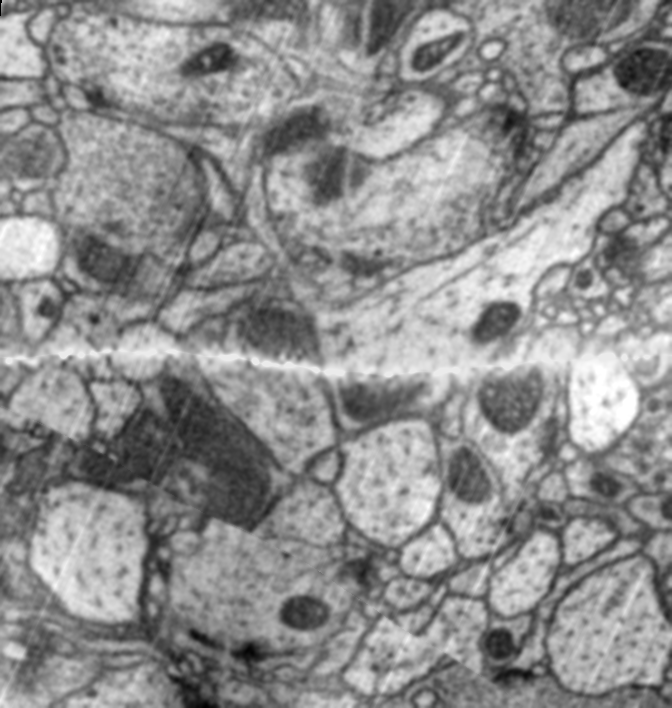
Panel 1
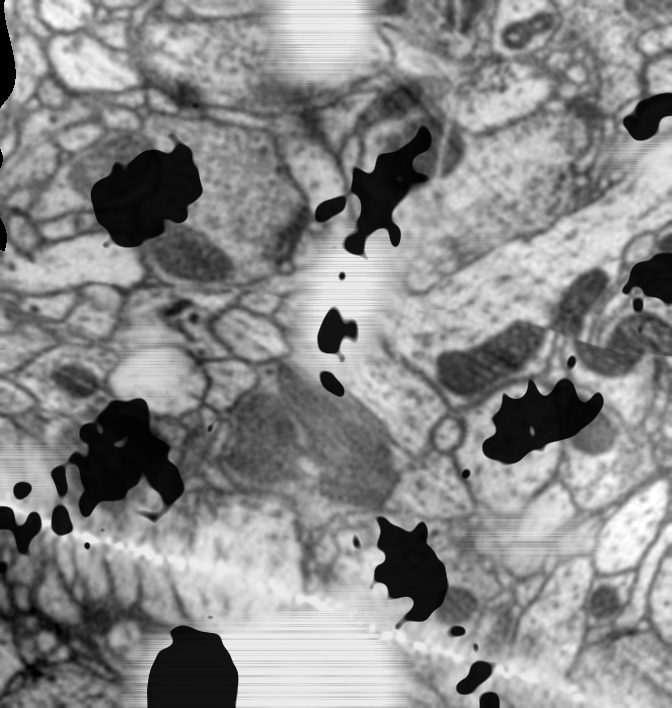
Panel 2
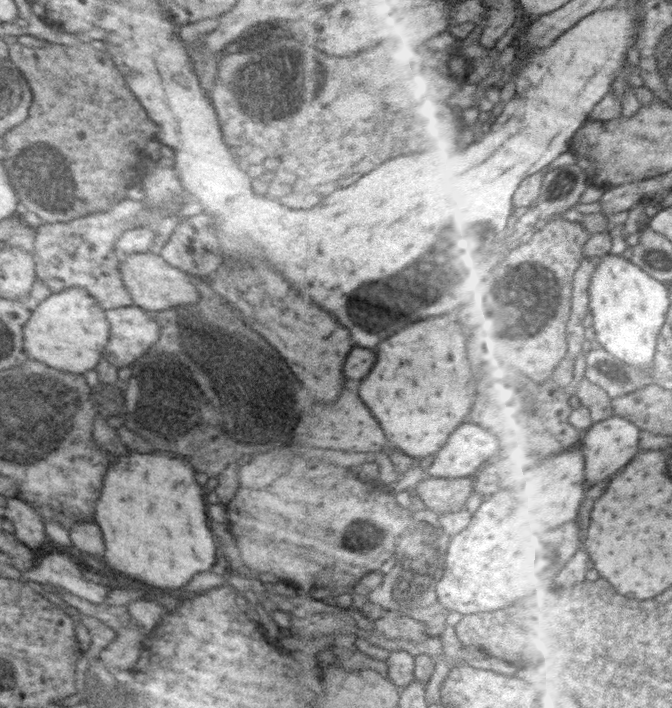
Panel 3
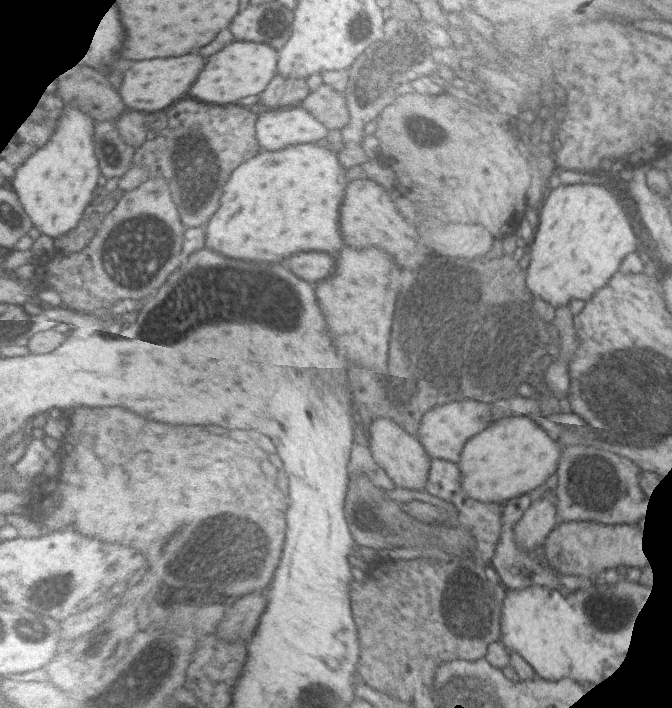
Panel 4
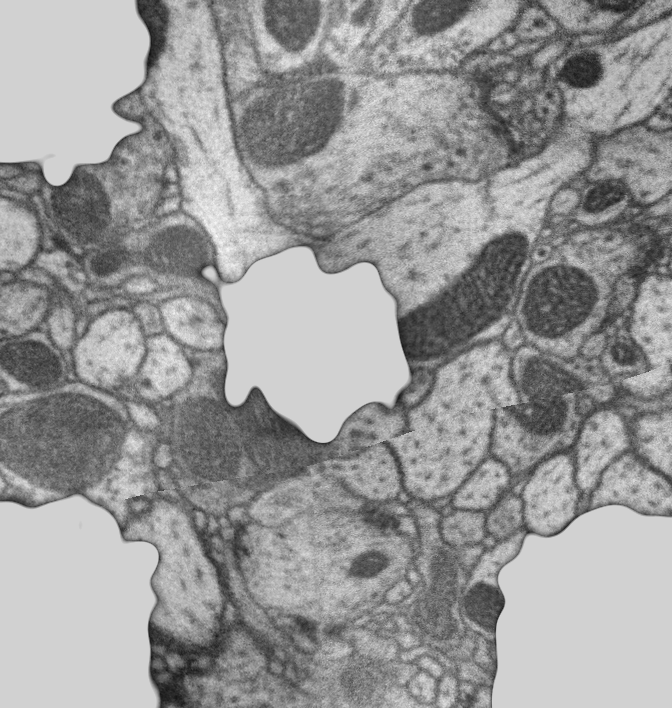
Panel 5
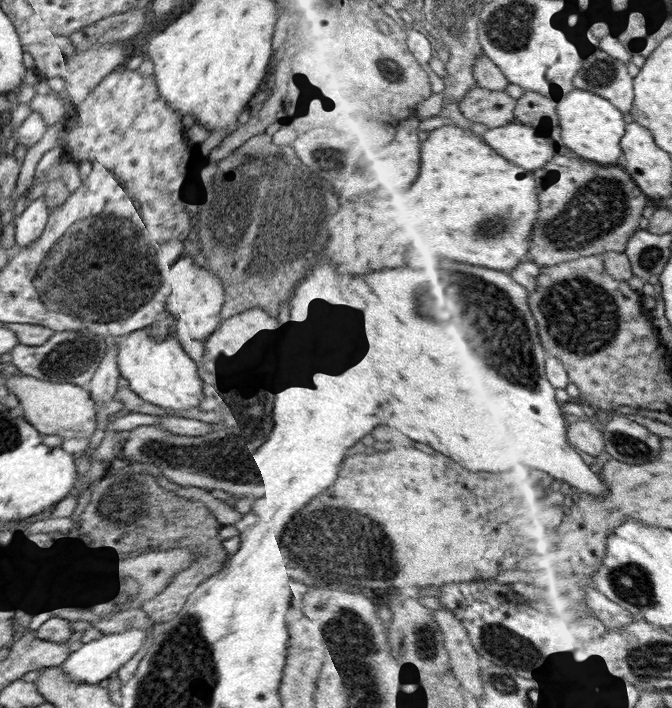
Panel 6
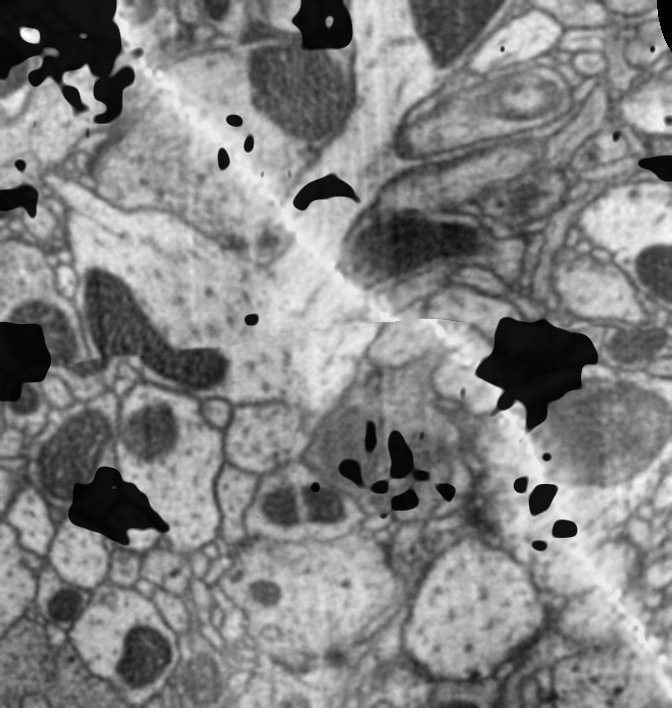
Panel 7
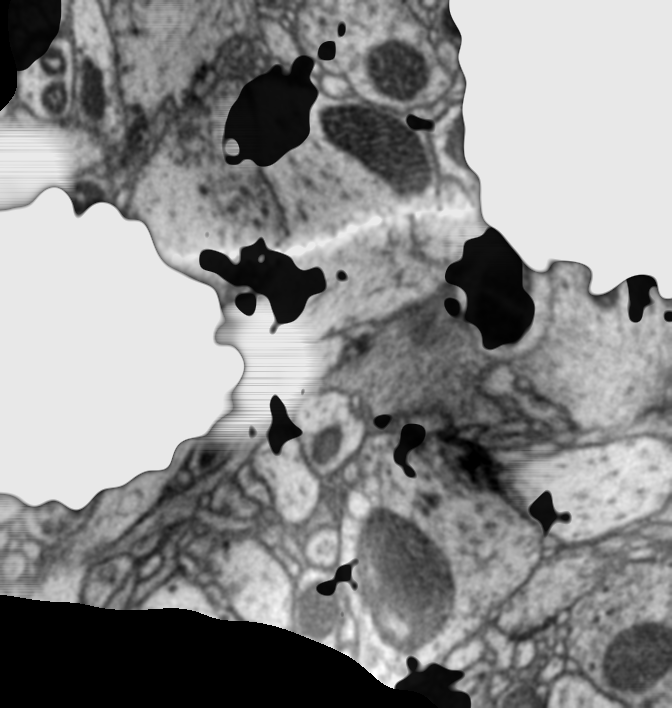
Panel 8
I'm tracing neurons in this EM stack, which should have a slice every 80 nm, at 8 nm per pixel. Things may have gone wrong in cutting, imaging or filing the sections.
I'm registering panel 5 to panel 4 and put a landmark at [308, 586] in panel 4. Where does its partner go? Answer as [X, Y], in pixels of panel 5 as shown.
[206, 138]

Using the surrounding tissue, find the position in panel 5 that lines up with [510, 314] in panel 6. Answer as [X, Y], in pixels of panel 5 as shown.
[502, 300]

